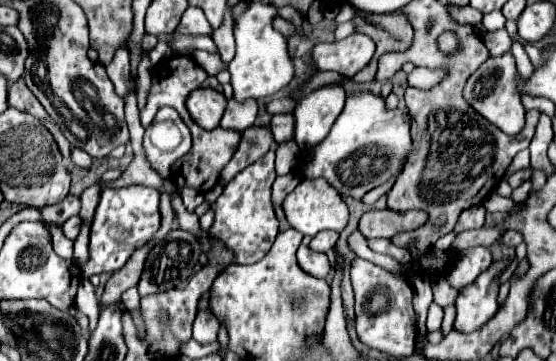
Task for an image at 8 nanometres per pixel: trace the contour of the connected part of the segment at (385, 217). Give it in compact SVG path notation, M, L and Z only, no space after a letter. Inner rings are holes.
M389 207L385 209L369 209L367 213L363 213L363 217L359 219L359 231L367 237L367 239L375 239L375 237L385 237L391 239L397 233L403 231L413 231L421 225L425 225L429 221L429 215L425 211L393 211Z

